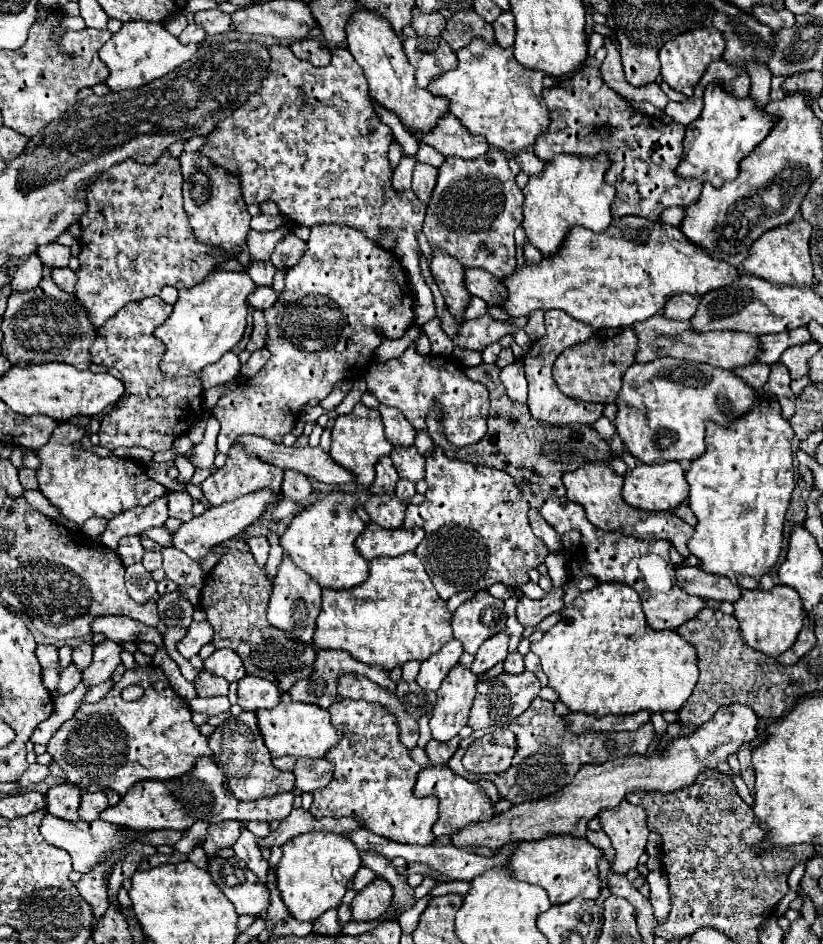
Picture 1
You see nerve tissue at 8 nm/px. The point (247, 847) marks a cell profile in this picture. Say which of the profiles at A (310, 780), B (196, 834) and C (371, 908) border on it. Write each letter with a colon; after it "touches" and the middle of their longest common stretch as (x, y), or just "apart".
A: apart
B: apart
C: apart

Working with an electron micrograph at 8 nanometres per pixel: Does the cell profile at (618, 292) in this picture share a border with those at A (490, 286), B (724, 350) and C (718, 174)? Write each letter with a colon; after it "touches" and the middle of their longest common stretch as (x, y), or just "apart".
A: touches (506, 291)
B: touches (646, 319)
C: apart

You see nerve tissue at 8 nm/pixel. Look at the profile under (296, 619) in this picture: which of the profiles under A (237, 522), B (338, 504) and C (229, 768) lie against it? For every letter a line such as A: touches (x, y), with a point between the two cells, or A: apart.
A: apart
B: touches (303, 571)
C: apart

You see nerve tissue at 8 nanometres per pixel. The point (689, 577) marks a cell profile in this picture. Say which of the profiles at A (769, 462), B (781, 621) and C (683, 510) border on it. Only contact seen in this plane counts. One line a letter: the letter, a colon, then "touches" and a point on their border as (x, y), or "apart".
A: touches (718, 574)
B: touches (739, 596)
C: apart

